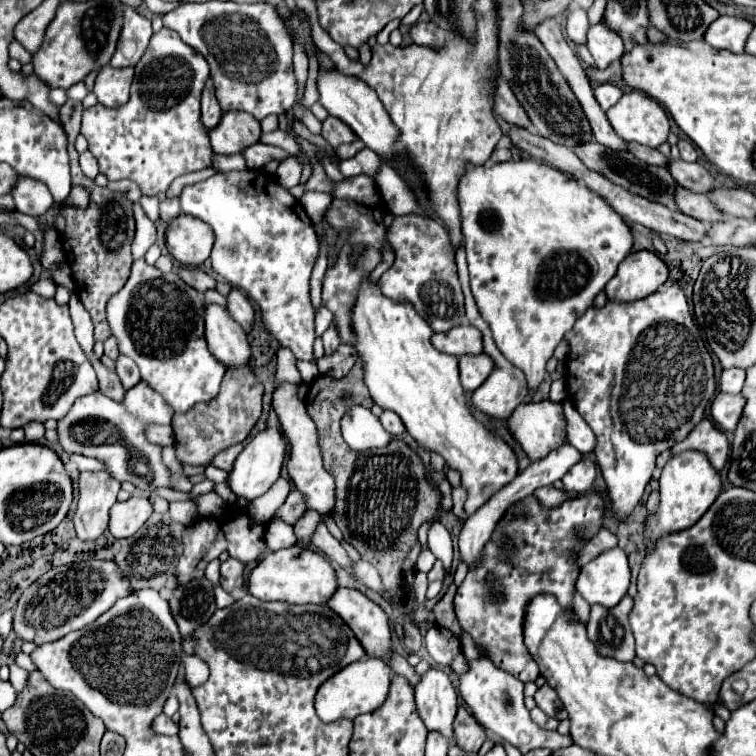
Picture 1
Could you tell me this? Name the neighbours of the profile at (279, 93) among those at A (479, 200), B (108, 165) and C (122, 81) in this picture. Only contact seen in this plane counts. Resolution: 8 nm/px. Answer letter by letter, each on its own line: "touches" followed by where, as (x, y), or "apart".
A: apart
B: touches (191, 47)
C: apart

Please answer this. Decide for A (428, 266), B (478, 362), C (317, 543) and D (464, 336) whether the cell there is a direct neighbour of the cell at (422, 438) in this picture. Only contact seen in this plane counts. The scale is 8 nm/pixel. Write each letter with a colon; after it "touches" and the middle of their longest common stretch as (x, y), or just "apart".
A: touches (406, 302)
B: touches (459, 376)
C: apart
D: touches (440, 350)

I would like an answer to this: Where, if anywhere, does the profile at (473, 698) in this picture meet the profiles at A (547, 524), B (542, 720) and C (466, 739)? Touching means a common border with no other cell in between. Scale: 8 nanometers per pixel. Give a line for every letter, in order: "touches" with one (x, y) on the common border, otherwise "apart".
A: touches (502, 669)
B: touches (535, 722)
C: touches (473, 716)

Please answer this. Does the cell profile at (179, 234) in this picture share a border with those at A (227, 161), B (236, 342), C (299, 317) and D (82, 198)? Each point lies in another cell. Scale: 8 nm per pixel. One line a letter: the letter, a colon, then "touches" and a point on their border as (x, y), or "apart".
A: apart
B: apart
C: touches (207, 225)
D: apart

